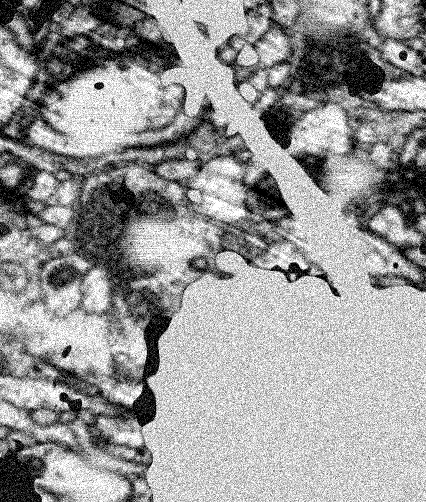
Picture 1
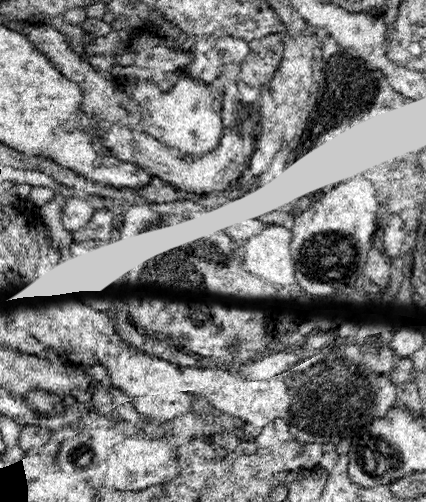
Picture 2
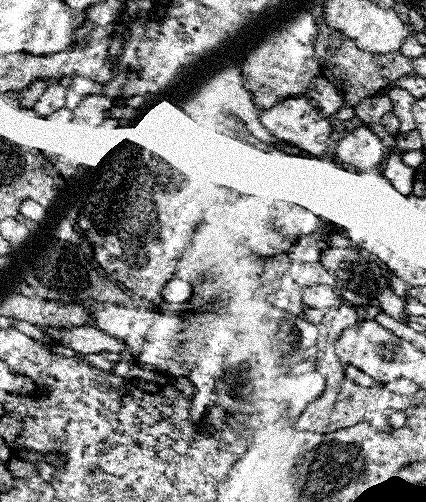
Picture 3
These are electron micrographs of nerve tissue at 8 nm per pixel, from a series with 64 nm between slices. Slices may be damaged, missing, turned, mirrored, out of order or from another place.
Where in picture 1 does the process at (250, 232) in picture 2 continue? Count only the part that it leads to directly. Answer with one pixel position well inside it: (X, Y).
(177, 170)

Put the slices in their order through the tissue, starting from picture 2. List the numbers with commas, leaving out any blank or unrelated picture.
2, 1, 3

